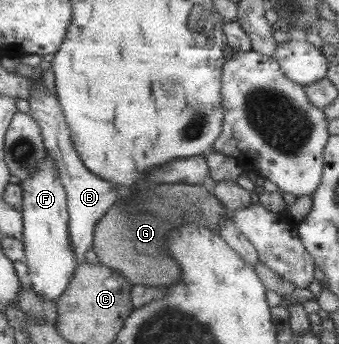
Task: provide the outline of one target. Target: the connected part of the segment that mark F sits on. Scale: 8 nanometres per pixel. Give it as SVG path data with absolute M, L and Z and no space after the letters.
M49 154L38 165L33 177L19 184L24 191L24 244L25 263L29 269L28 277L32 288L41 295L57 301L65 293L75 275L77 260L69 235L70 213L68 210L68 191L64 186L54 157Z

